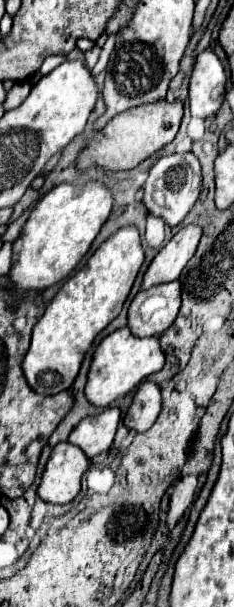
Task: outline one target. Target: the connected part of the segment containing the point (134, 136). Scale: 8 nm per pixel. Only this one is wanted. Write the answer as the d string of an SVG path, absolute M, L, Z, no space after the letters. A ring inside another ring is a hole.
M154 101L146 105L138 105L132 109L126 109L112 117L108 125L98 131L96 141L90 141L88 147L82 151L78 159L78 169L86 169L92 165L98 165L108 171L124 171L124 169L134 169L140 165L144 159L160 151L164 145L168 145L178 129L180 129L180 119L182 119L182 101Z

